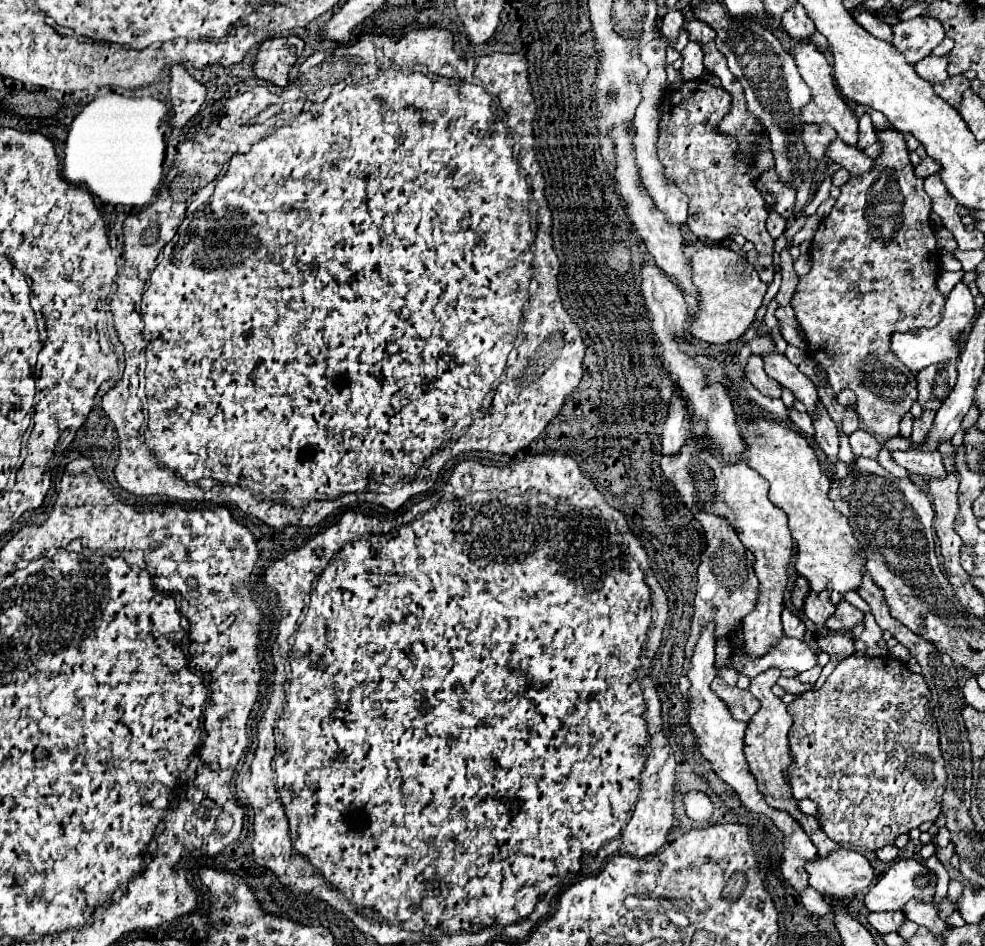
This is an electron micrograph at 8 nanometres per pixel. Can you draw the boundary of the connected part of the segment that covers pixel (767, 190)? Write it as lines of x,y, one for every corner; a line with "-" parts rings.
774,168
762,172
756,178
756,188
762,192
764,206
768,212
776,212
782,218
794,216
794,202
796,202
796,188
782,182

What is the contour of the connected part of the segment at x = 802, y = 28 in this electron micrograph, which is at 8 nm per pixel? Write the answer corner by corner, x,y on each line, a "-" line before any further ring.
792,4
784,14
782,14
782,26
792,38
798,40
808,40
810,34
816,30
806,14
806,10
800,4

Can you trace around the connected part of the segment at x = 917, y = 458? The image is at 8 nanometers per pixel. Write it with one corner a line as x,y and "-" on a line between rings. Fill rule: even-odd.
894,450
892,460
904,466
908,472
930,476
930,478
944,478
944,466
938,452
920,452
920,450

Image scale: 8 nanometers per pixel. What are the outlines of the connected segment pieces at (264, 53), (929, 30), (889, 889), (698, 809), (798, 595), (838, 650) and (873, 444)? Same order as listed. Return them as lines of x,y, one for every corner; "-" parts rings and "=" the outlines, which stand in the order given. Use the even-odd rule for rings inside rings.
298,36
270,38
260,44
256,60
252,62
254,76
272,82
280,88
288,86
288,72
304,50
304,40
=
924,16
894,24
892,34
892,44
904,54
910,64
920,62
944,40
944,28
940,22
=
916,860
896,862
864,896
872,912
902,910
908,900
932,900
936,876
=
688,792
684,796
684,810
686,816
692,820
708,820
714,806
704,792
=
796,578
796,582
794,582
794,588
792,588
792,592
790,592
790,600
792,600
792,604
798,608
798,610
802,610
802,604
804,604
804,598
806,598
806,594
808,594
808,580
806,578
=
832,632
828,636
818,638
818,648
830,656
832,662
840,662
856,652
854,638
844,632
=
856,430
850,434
850,446
856,456
866,456
866,458
878,458
880,452
880,442
866,430

